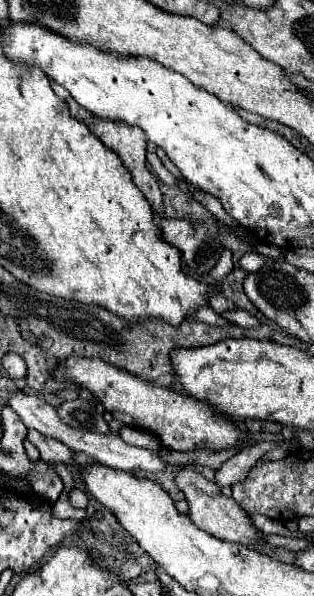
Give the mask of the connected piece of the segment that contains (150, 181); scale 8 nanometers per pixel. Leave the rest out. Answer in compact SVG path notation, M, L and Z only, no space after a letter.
M70 99L68 101L68 107L70 107L70 113L72 113L72 117L76 117L78 121L82 121L82 123L86 123L86 127L110 149L110 151L114 151L118 157L120 157L120 161L124 163L124 167L130 171L130 175L132 175L132 181L134 181L134 185L148 197L148 201L152 203L152 207L154 207L154 213L156 215L162 215L164 213L164 207L162 207L162 193L160 193L160 183L158 183L158 177L154 175L154 173L150 173L148 171L148 167L146 167L146 135L142 135L142 131L140 131L140 127L130 127L128 123L124 123L124 121L110 121L110 119L102 119L102 117L98 117L98 115L94 115L94 113L90 113L90 111L86 111L82 105L78 105L74 99Z

